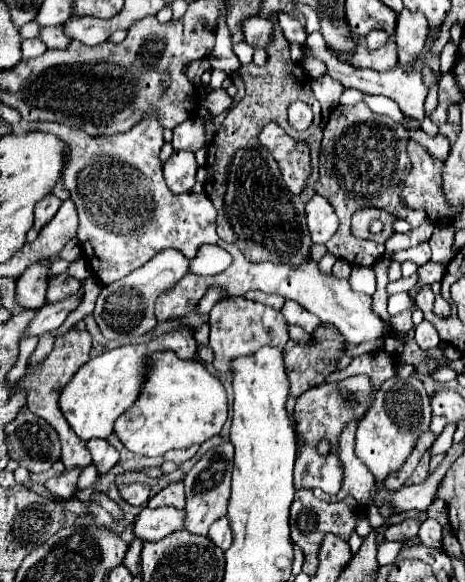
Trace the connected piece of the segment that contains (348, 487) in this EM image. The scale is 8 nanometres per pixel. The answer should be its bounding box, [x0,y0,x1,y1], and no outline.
[335,426,377,508]

